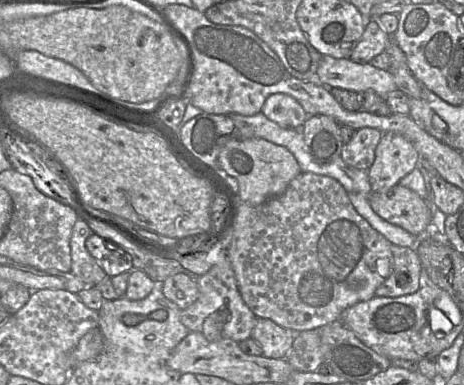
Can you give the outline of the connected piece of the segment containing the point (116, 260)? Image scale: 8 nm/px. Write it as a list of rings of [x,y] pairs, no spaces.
[[[97,234],[88,237],[85,245],[88,252],[97,260],[107,276],[113,277],[133,270],[130,255]]]

